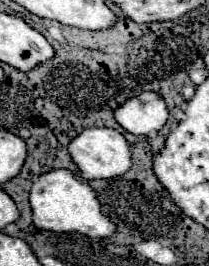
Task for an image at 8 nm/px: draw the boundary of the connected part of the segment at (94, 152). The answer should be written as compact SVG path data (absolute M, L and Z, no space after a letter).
M87 128L69 144L69 154L85 180L117 178L131 168L125 136L109 128Z

